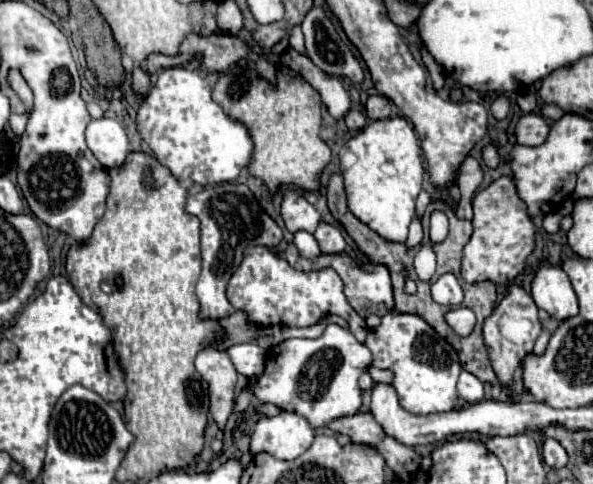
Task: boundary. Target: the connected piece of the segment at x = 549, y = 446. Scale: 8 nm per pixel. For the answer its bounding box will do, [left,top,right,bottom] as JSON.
[541,438,567,468]

